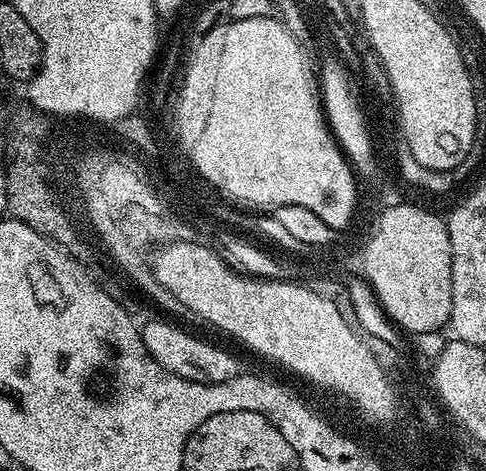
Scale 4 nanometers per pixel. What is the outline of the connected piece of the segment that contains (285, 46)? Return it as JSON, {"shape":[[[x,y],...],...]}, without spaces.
{"shape":[[[233,20],[233,29],[229,29],[229,37],[225,37],[225,57],[221,57],[221,73],[217,73],[217,97],[213,97],[213,117],[209,117],[209,129],[205,129],[205,137],[201,137],[201,145],[197,145],[197,161],[193,167],[198,176],[211,185],[218,194],[226,193],[237,201],[246,201],[249,205],[269,205],[269,207],[299,204],[301,207],[310,208],[311,211],[325,209],[325,215],[327,215],[339,201],[349,201],[349,174],[353,169],[327,124],[318,94],[316,92],[313,94],[315,85],[314,82],[313,85],[309,82],[309,69],[305,66],[305,57],[301,54],[300,47],[302,46],[299,41],[278,21]]]}

